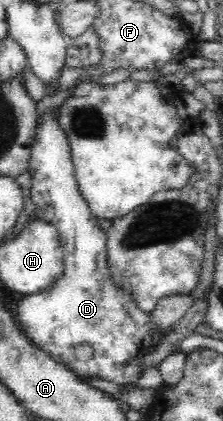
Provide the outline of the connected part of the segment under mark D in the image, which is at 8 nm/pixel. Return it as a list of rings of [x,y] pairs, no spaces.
[[[48,109],[39,114],[34,143],[30,147],[28,172],[32,177],[29,192],[36,205],[38,220],[49,221],[59,233],[64,269],[47,288],[22,297],[16,304],[17,318],[22,331],[34,345],[49,353],[56,361],[68,366],[85,381],[104,379],[116,385],[138,383],[142,377],[146,355],[154,349],[154,338],[158,332],[149,313],[140,309],[121,289],[116,289],[109,280],[106,266],[106,232],[100,228],[98,218],[94,217],[87,202],[82,198],[74,177],[74,167],[65,130],[61,127],[57,109]]]

